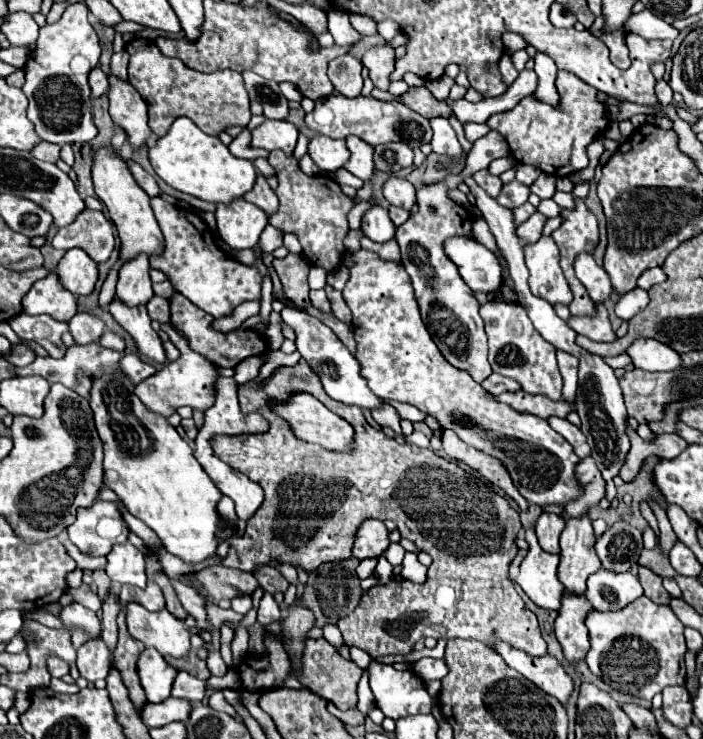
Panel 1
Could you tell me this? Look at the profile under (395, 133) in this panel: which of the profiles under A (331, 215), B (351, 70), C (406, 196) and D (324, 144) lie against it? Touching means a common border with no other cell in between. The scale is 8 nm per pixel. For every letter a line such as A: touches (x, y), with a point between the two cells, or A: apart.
A: apart
B: touches (347, 97)
C: apart
D: touches (329, 137)

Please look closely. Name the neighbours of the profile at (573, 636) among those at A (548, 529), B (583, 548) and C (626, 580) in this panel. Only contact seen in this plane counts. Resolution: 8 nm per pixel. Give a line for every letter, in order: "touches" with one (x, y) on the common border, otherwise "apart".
A: apart
B: touches (572, 596)
C: touches (588, 601)

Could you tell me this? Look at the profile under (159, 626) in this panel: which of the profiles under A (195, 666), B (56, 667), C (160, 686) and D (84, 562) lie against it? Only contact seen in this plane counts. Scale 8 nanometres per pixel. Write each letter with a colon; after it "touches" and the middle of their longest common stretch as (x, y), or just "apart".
A: touches (178, 657)
B: apart
C: touches (156, 650)
D: apart

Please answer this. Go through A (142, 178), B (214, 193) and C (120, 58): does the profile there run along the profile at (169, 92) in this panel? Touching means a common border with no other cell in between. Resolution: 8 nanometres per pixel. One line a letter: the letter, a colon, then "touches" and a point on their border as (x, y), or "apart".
A: apart
B: touches (193, 122)
C: touches (127, 63)

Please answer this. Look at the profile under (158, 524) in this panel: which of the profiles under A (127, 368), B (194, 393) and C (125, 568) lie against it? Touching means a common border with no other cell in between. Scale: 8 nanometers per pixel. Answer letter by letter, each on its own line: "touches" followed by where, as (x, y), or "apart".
A: touches (125, 375)
B: touches (145, 405)
C: apart

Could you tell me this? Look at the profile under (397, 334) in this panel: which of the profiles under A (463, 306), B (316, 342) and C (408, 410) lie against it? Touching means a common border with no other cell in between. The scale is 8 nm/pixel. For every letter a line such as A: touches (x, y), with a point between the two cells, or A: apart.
A: touches (430, 333)
B: touches (366, 378)
C: touches (408, 403)

